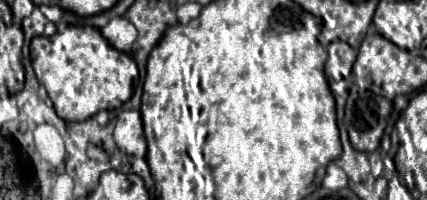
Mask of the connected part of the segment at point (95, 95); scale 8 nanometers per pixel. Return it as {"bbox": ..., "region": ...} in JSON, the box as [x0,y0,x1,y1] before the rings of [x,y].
{"bbox":[30,26,138,122],"region":[[[68,26],[64,32],[54,36],[36,36],[30,44],[30,56],[38,82],[46,88],[50,100],[54,102],[56,114],[66,122],[82,122],[98,114],[98,110],[120,108],[132,96],[132,86],[138,78],[136,62],[128,54],[112,48],[94,26]]]}

